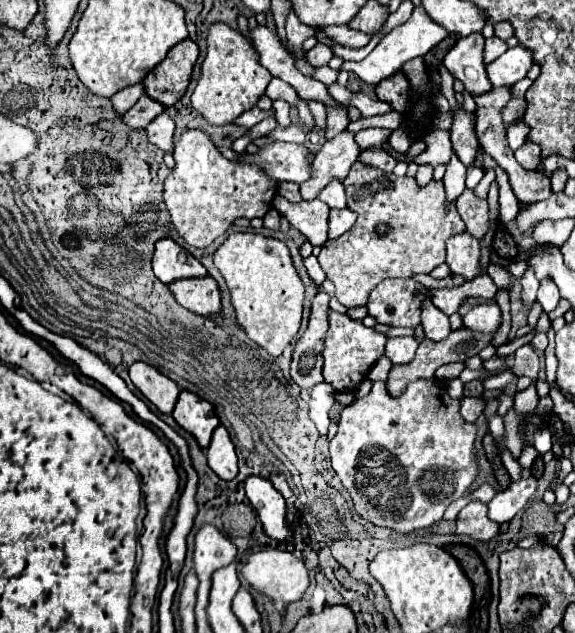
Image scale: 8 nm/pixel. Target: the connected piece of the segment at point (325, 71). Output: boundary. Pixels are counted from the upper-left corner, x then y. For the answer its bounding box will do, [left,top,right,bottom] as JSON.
[314,65,339,87]

